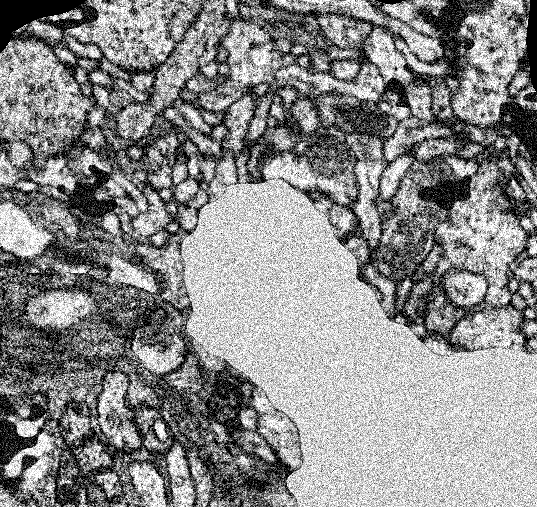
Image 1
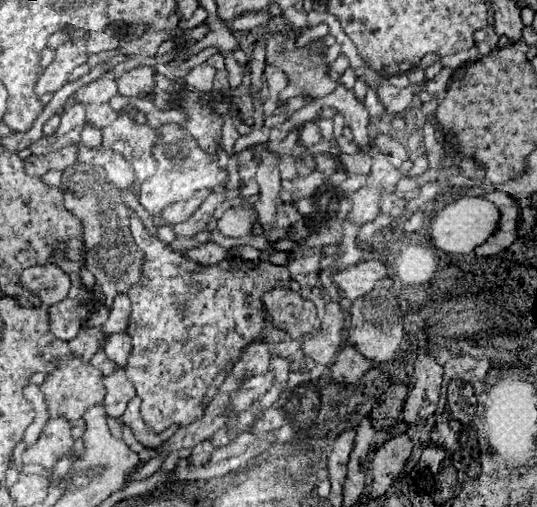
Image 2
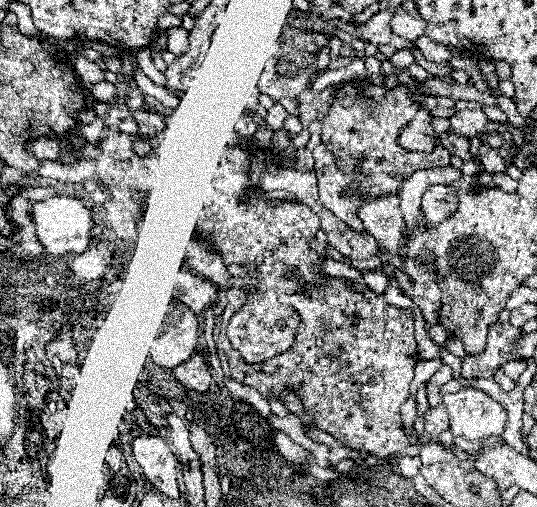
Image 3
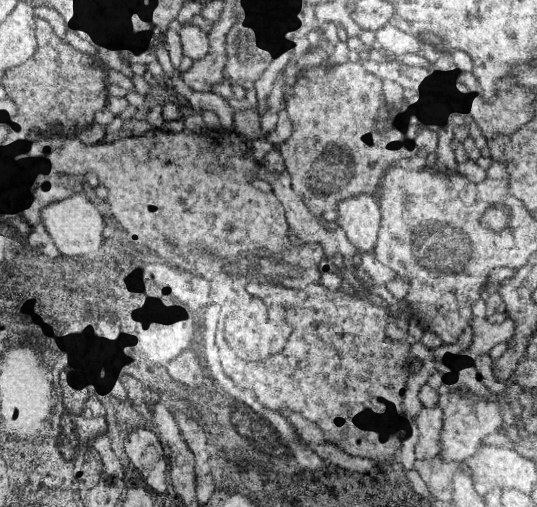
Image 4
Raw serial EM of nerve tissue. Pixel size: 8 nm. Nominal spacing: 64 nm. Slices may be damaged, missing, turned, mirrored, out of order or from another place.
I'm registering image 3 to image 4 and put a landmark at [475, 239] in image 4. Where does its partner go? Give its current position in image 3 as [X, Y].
[503, 248]

